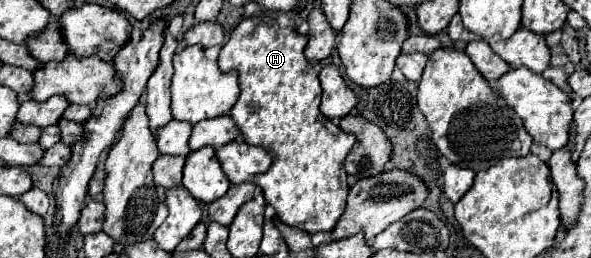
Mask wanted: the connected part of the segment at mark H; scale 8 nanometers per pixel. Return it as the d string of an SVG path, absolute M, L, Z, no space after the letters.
M247 18L239 22L233 30L229 42L221 48L219 68L223 72L237 70L241 96L231 110L231 118L241 130L241 136L247 144L259 144L267 148L273 156L273 164L269 172L255 176L253 182L263 188L267 204L271 204L277 212L277 218L293 228L303 232L327 232L333 230L339 216L345 210L345 200L349 192L347 173L343 168L345 156L355 144L355 136L343 132L329 118L323 122L323 114L319 110L321 104L321 84L317 72L307 62L303 50L307 46L307 36L297 34L293 28L279 28L275 24L265 24L259 18Z

